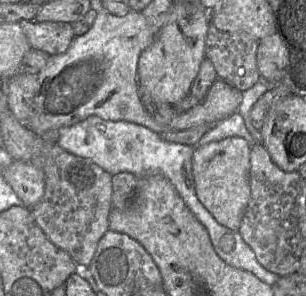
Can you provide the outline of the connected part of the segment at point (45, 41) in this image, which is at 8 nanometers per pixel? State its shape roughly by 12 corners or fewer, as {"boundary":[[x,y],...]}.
{"boundary":[[23,20],[31,48],[65,53],[75,38],[68,22]]}

